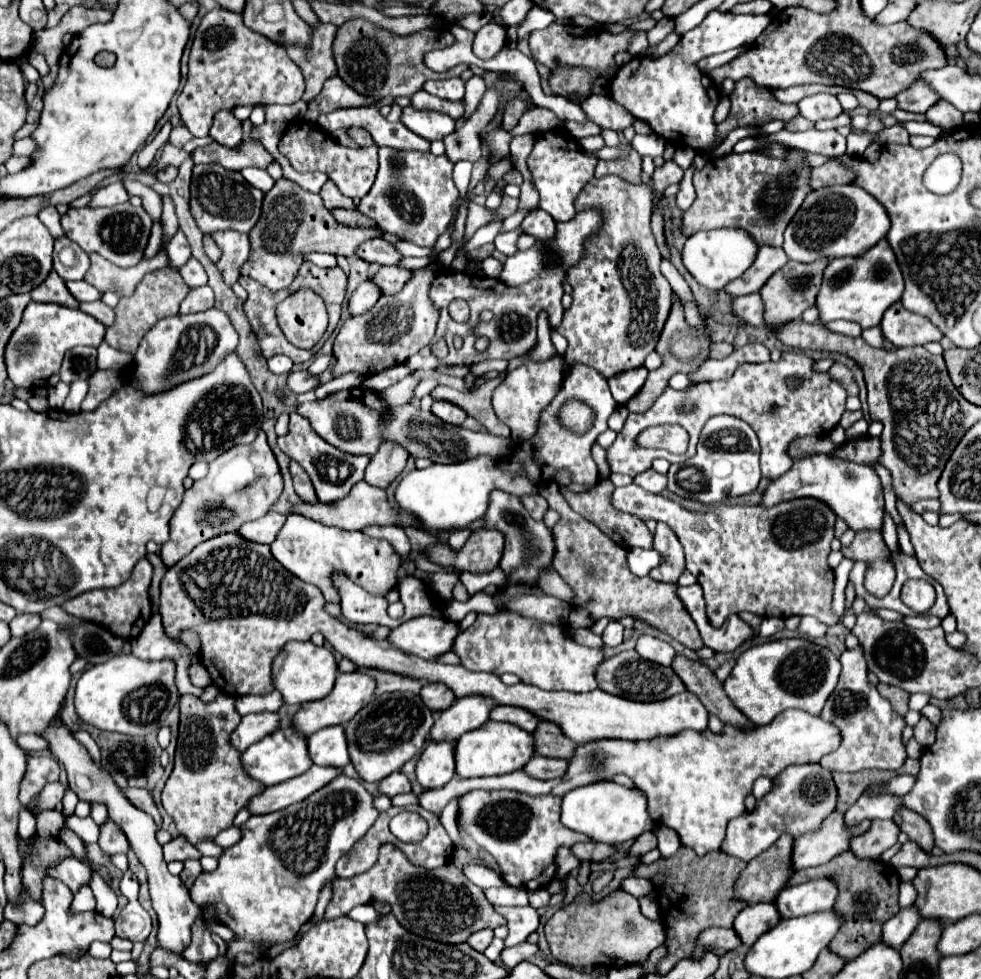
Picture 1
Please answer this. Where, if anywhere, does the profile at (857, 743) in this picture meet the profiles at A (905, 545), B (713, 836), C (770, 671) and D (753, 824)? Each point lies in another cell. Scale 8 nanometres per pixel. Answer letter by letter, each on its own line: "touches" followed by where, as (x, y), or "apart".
A: apart
B: touches (837, 730)
C: touches (836, 684)
D: touches (824, 767)

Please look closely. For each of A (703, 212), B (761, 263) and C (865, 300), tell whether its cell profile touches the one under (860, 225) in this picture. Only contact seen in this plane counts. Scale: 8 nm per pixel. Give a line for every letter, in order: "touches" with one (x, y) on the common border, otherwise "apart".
A: touches (804, 200)
B: touches (785, 252)
C: touches (862, 252)

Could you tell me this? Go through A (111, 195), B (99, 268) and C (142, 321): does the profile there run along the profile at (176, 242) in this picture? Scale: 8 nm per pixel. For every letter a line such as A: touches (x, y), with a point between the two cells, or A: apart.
A: apart
B: touches (166, 255)
C: touches (172, 268)

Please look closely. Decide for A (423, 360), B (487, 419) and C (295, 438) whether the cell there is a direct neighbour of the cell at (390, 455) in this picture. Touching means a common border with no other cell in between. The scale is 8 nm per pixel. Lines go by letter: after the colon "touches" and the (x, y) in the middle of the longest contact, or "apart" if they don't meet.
A: apart
B: apart
C: touches (366, 468)

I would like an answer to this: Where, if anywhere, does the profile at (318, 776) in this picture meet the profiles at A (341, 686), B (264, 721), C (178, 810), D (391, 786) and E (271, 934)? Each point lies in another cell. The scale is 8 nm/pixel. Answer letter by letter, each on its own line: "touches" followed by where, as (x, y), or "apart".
A: apart
B: apart
C: touches (255, 795)
D: apart
E: touches (299, 801)

